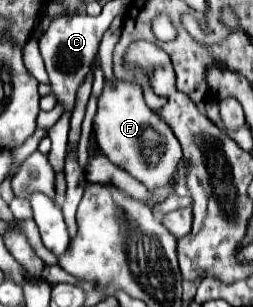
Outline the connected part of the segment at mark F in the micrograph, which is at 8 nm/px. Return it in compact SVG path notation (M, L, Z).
M115 78L105 84L99 96L93 128L99 148L115 166L129 172L149 190L175 186L175 170L183 156L179 140L175 138L171 128L155 112L149 110L143 100L143 90L137 84L119 82Z

